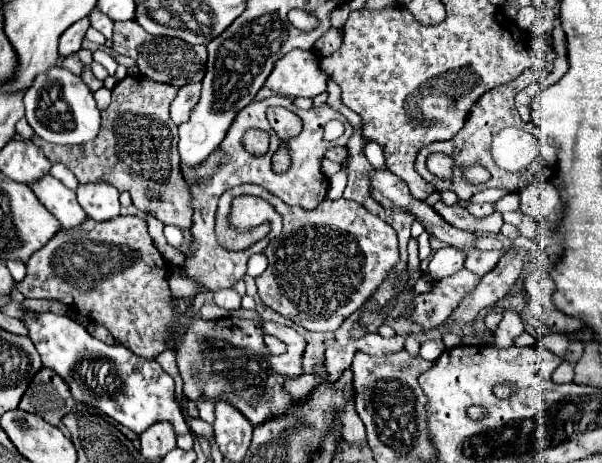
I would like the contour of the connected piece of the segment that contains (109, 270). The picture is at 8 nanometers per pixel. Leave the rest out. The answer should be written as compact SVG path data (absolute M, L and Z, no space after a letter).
M115 217L111 221L97 223L87 219L75 227L75 231L59 229L59 235L51 239L45 247L35 251L27 261L27 275L17 289L31 299L57 299L81 313L83 317L105 325L119 343L129 347L135 355L143 359L157 359L167 349L167 341L177 341L183 335L185 323L193 319L193 305L187 311L177 309L177 299L171 295L167 283L167 261L161 257L155 241L147 231L147 223L139 217Z

